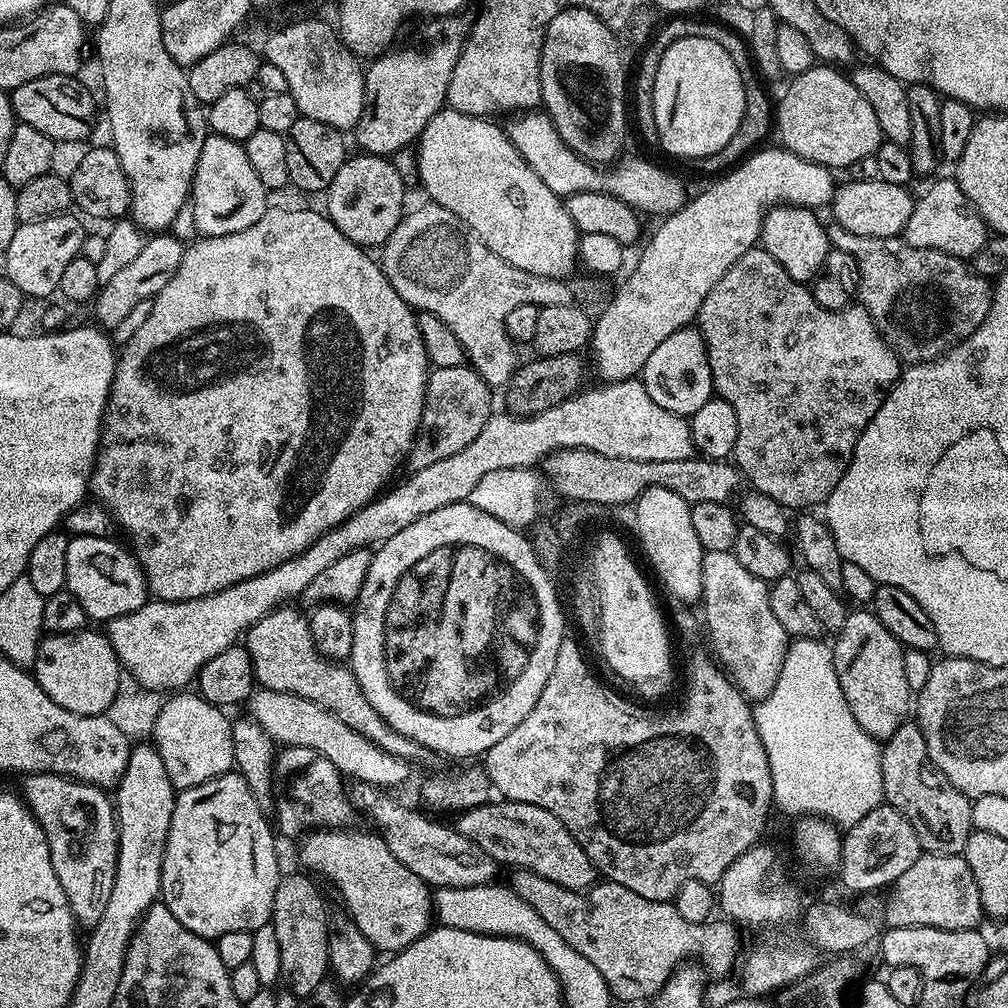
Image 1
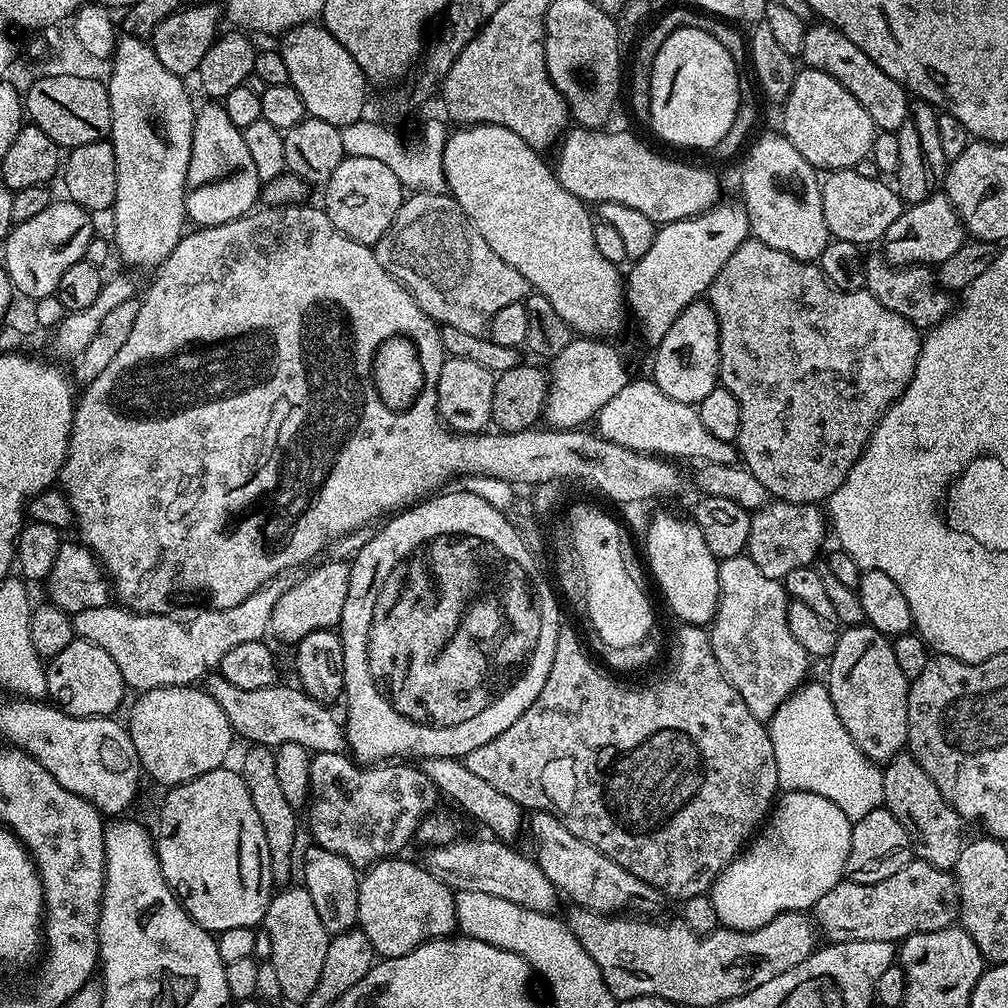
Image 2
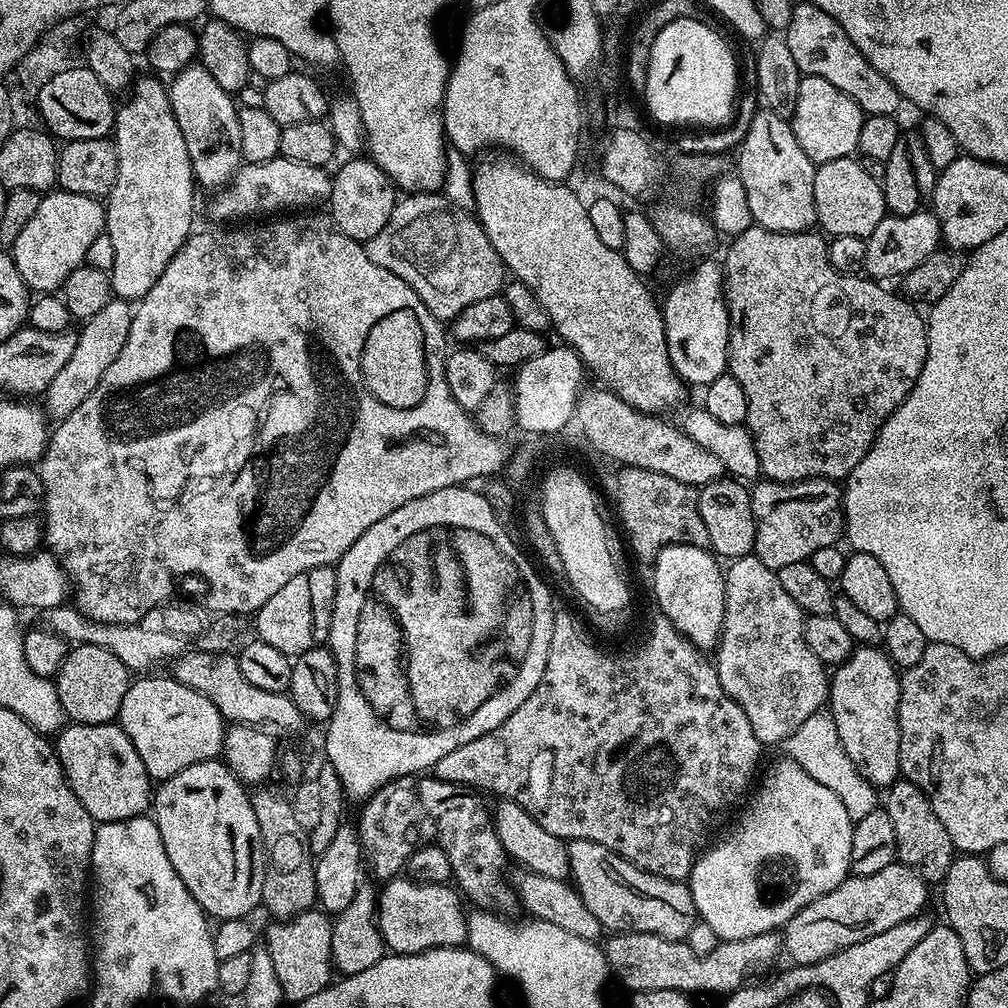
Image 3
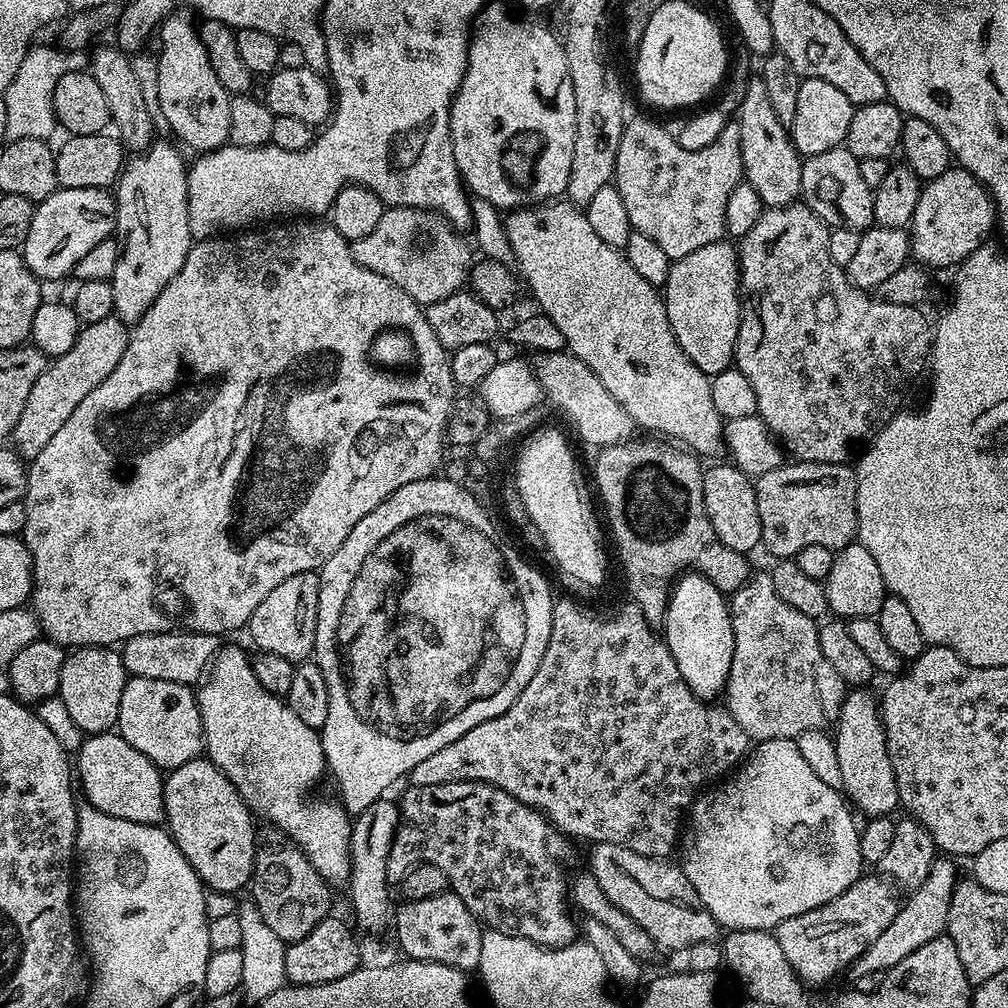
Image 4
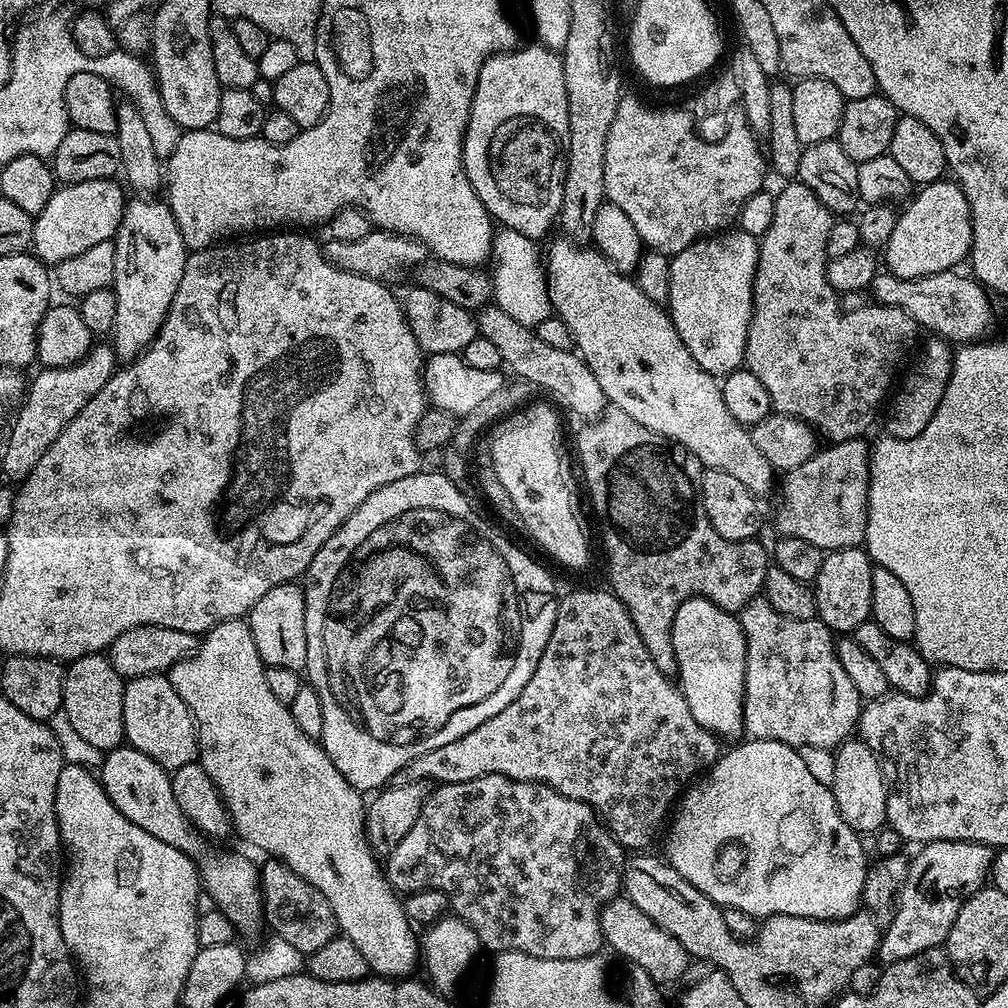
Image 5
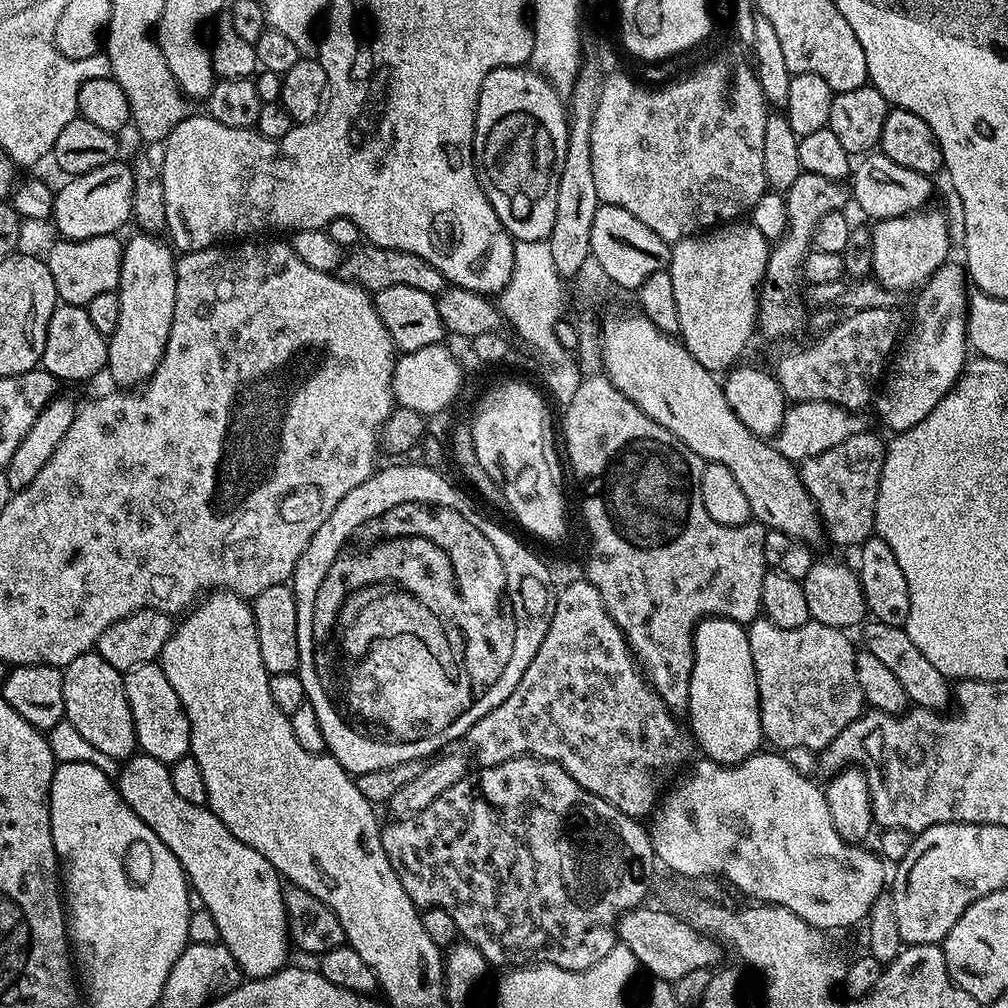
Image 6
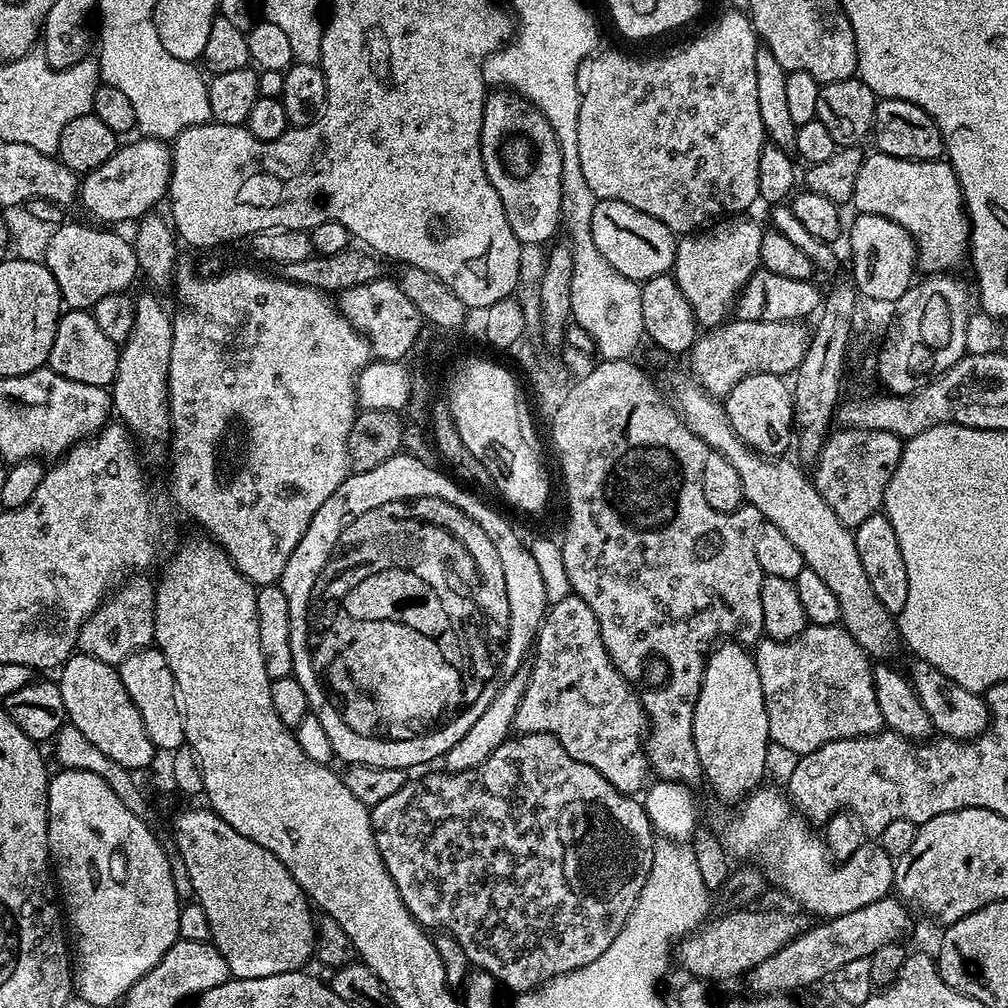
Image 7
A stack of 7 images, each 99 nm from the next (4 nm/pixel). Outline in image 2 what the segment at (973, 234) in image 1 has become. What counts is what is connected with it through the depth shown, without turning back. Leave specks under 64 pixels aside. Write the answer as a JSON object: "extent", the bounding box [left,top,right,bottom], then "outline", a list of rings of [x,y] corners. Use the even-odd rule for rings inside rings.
{"extent":[882,194,966,266],"outline":[[[937,194],[926,202],[905,207],[899,218],[886,230],[882,241],[882,256],[887,263],[893,266],[938,266],[958,246],[966,243],[966,229],[960,223],[960,215],[956,207],[948,201],[947,196]]]}

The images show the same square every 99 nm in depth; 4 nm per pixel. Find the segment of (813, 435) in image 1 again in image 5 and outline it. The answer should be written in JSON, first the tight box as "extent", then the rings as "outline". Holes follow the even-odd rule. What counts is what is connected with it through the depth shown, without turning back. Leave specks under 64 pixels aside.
{"extent":[743,182,918,444],"outline":[[[788,182],[781,192],[775,193],[774,218],[766,230],[764,236],[759,237],[760,253],[758,254],[756,277],[753,279],[753,312],[752,321],[749,324],[749,333],[746,334],[745,354],[743,363],[749,372],[766,386],[766,394],[770,394],[770,402],[773,409],[779,415],[793,416],[799,420],[805,420],[811,428],[816,429],[821,437],[825,436],[825,441],[838,444],[847,440],[859,440],[865,435],[864,431],[876,420],[876,415],[881,415],[890,393],[893,391],[892,379],[896,376],[896,371],[900,368],[900,363],[904,360],[904,355],[916,344],[916,332],[918,325],[914,318],[903,312],[900,308],[890,308],[881,306],[869,306],[854,313],[846,314],[840,308],[840,297],[830,286],[828,281],[828,251],[826,250],[826,238],[830,238],[830,230],[834,223],[834,213],[824,205],[810,190],[810,186],[799,182]]]}

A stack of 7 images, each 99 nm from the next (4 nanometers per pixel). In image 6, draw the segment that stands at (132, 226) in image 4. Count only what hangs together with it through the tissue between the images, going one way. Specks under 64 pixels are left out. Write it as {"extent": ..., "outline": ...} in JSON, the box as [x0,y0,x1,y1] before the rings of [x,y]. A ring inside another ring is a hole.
{"extent":[107,234,177,390],"outline":[[[135,234],[127,238],[121,254],[121,276],[118,291],[120,293],[120,305],[118,306],[118,330],[107,337],[108,362],[107,375],[112,375],[112,380],[117,389],[132,390],[152,379],[152,375],[158,370],[158,362],[164,357],[164,347],[170,338],[170,326],[174,314],[174,298],[176,297],[176,262],[177,257],[167,248],[159,235]]]}

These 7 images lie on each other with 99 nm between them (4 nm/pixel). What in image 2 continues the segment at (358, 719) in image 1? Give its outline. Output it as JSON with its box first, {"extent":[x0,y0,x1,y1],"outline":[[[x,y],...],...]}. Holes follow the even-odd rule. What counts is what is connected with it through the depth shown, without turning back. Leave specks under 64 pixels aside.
{"extent":[418,756,526,842],"outline":[[[430,756],[419,761],[418,767],[424,772],[426,778],[434,785],[441,797],[449,796],[458,807],[464,812],[469,812],[476,820],[481,820],[486,827],[489,828],[491,835],[498,841],[512,842],[520,832],[520,827],[525,827],[526,812],[520,807],[518,802],[514,802],[510,798],[506,798],[506,794],[498,794],[498,790],[494,790],[494,786],[490,786],[490,782],[486,782],[483,778],[478,778],[475,774],[470,774],[470,770],[466,770],[463,759],[454,756]]]}

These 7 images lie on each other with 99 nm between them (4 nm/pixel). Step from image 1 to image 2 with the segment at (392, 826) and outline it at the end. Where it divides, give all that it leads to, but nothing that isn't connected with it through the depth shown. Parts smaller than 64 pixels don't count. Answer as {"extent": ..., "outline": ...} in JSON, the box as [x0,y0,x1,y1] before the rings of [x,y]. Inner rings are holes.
{"extent":[423,838,560,914],"outline":[[[494,838],[488,840],[460,840],[430,849],[423,865],[443,884],[453,891],[483,892],[504,898],[518,906],[540,913],[551,914],[556,910],[560,893],[537,866],[533,857],[524,856],[509,843]]]}

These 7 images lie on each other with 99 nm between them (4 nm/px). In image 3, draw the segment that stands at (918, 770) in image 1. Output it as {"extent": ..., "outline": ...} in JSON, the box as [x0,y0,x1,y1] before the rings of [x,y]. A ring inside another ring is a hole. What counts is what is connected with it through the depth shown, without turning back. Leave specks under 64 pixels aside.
{"extent":[882,778,954,882],"outline":[[[903,778],[895,780],[882,800],[884,811],[890,814],[890,822],[894,822],[894,838],[896,839],[896,860],[906,867],[914,869],[926,882],[943,881],[950,870],[954,859],[954,849],[950,834],[946,834],[946,826],[938,822],[938,814],[930,806],[928,797],[918,786]]]}

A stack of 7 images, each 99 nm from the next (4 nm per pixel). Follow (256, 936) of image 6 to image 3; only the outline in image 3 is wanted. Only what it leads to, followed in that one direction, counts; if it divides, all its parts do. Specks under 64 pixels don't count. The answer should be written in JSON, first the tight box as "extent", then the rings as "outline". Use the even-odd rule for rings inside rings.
{"extent":[54,723,154,824],"outline":[[[69,723],[64,731],[55,737],[54,751],[56,757],[60,759],[60,765],[64,771],[64,777],[68,780],[70,790],[74,790],[78,802],[82,802],[82,806],[86,806],[93,821],[109,824],[115,820],[129,820],[135,816],[142,816],[149,811],[154,791],[153,781],[149,777],[146,766],[142,766],[142,758],[138,754],[138,750],[134,750],[130,738],[126,738],[119,723]]]}

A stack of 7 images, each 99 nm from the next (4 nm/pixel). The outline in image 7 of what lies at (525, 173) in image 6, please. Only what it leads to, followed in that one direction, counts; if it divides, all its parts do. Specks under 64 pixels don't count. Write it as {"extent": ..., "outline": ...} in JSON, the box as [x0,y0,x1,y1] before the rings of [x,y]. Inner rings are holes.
{"extent":[480,90,562,245],"outline":[[[508,90],[493,91],[484,102],[480,153],[486,178],[502,198],[510,230],[521,245],[547,245],[562,228],[562,154],[550,122],[523,96]]]}

